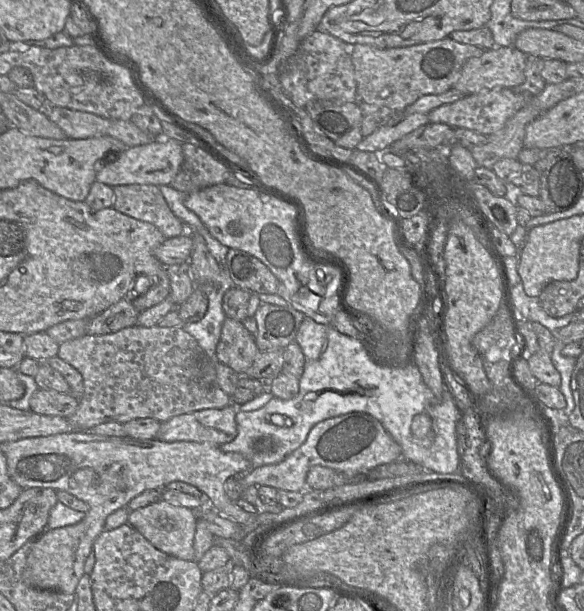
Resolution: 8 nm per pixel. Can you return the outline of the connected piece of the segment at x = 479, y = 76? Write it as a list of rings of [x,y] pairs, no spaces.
[[[494,46],[463,66],[454,88],[464,96],[496,87],[520,89],[525,81],[527,55],[514,46]]]

